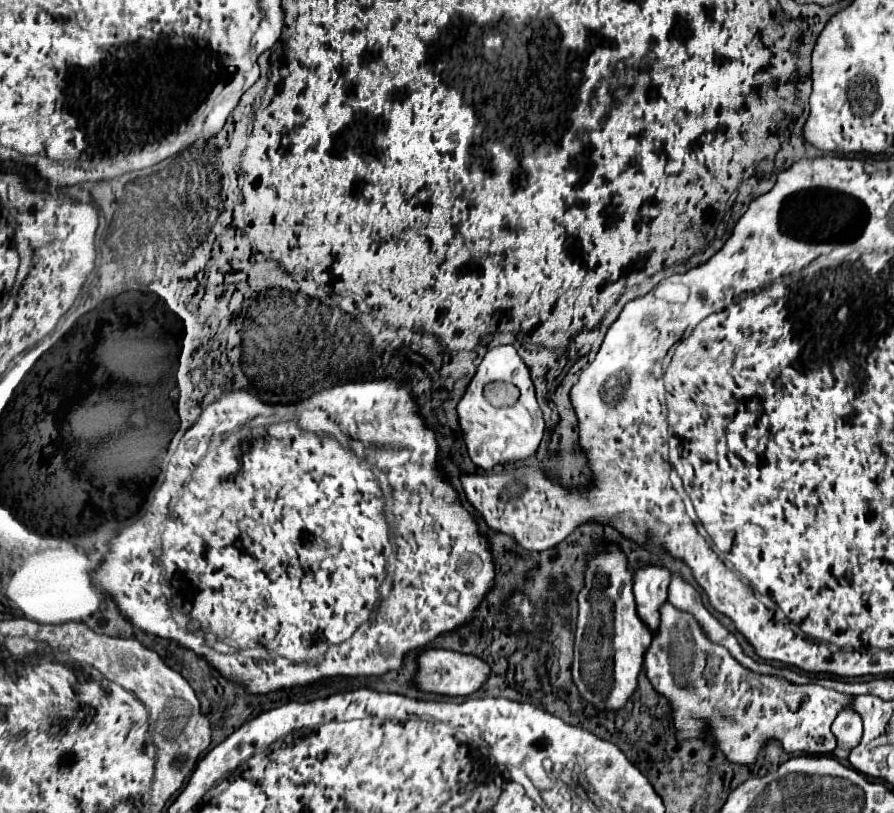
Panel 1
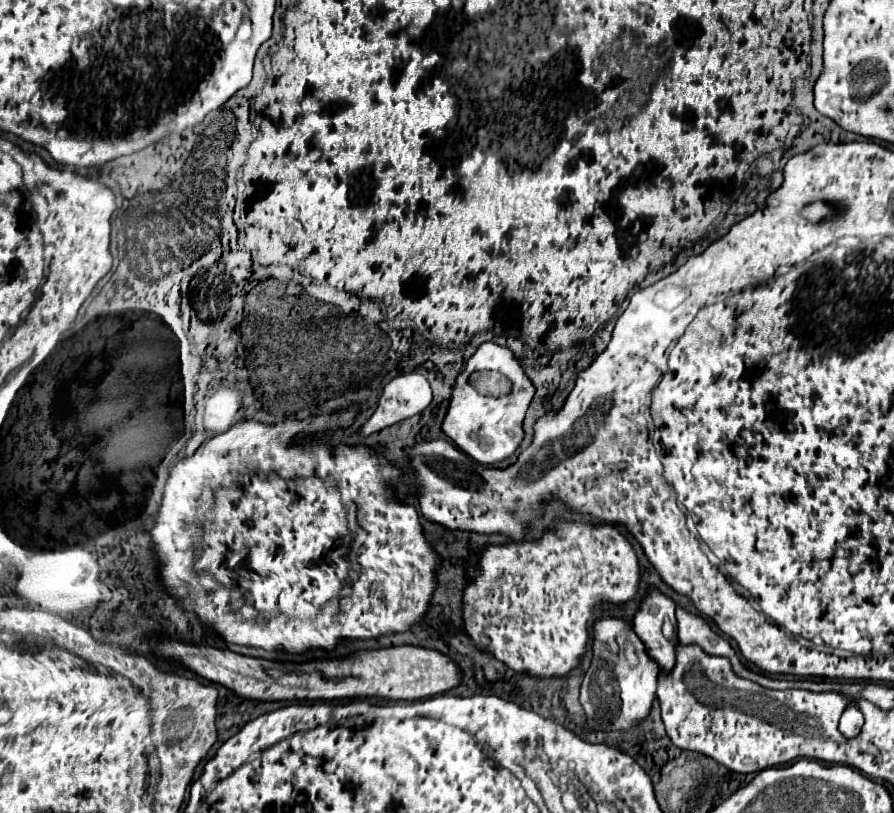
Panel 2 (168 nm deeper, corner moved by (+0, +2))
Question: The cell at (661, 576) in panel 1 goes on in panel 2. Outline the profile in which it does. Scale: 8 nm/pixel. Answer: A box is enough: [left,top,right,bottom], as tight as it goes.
[634,589,676,671]

